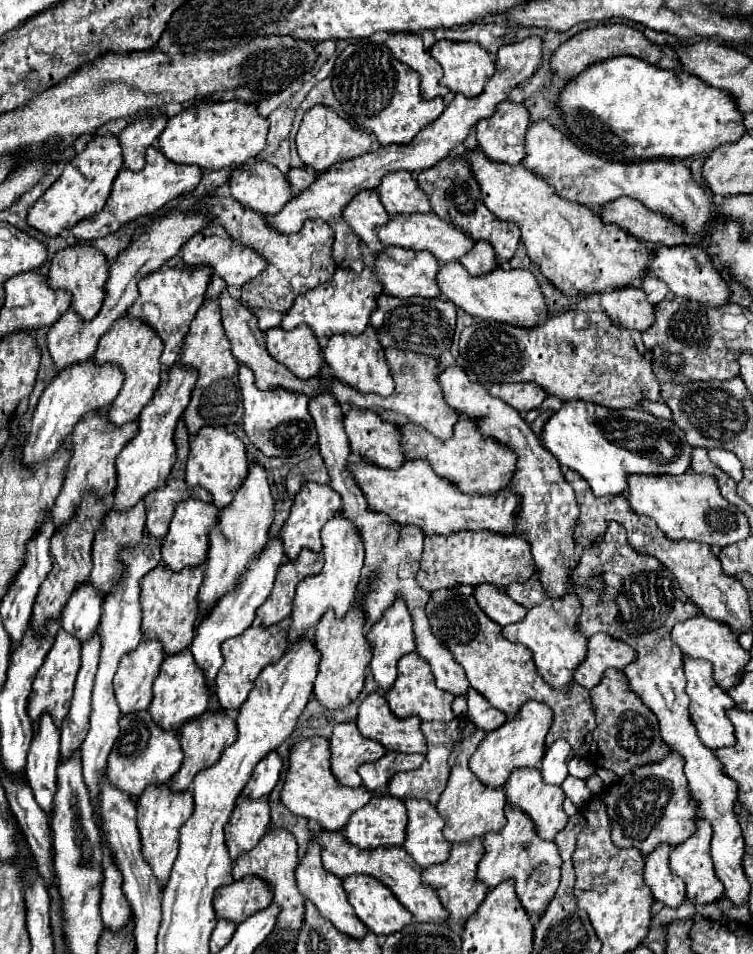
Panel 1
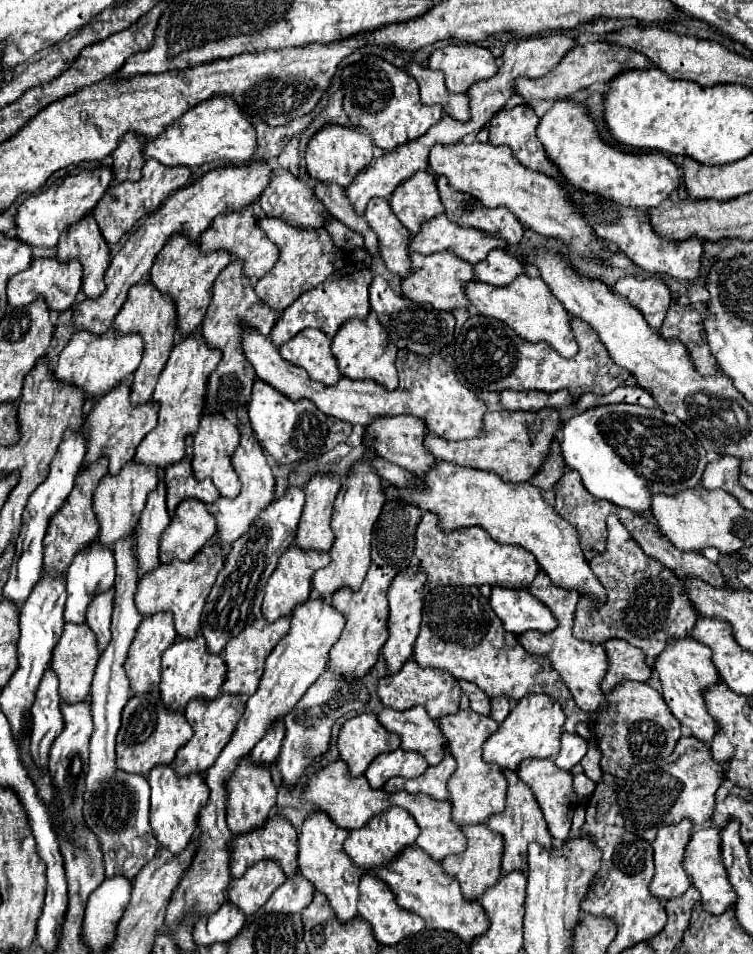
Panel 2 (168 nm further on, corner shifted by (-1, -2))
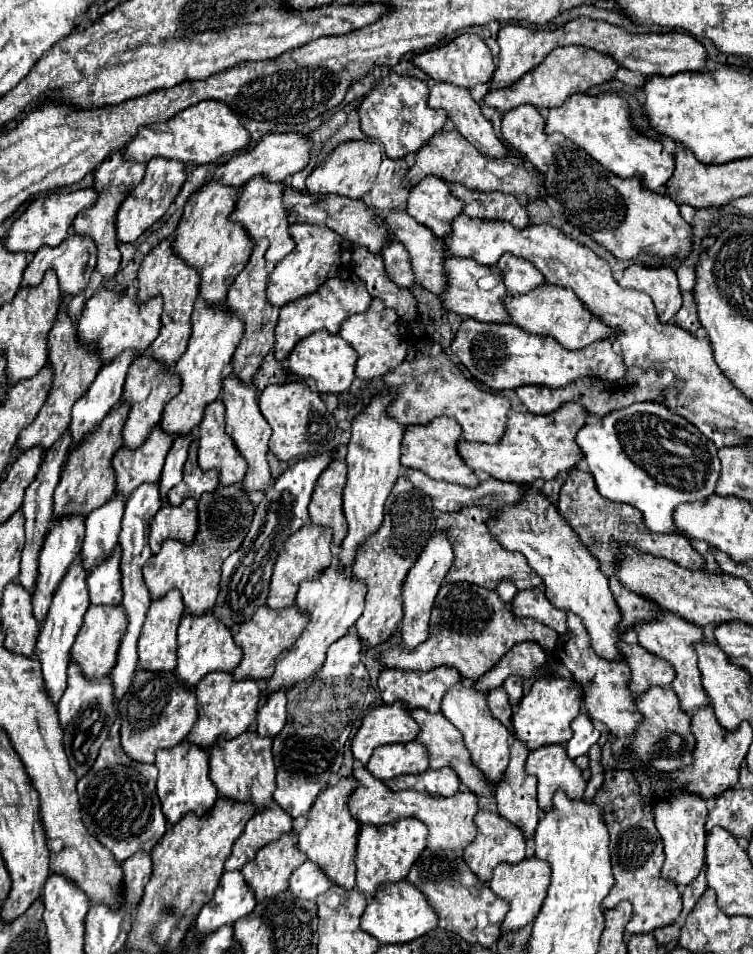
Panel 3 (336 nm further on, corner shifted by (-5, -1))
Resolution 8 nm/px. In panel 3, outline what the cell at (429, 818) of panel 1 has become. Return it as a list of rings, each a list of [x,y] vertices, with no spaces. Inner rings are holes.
[[[366,768],[354,770],[354,776],[358,780],[358,788],[350,796],[350,812],[352,816],[362,822],[362,824],[390,824],[396,822],[398,818],[418,818],[428,826],[428,848],[430,850],[464,850],[474,838],[476,838],[476,824],[474,816],[478,812],[478,798],[474,792],[464,790],[456,792],[450,798],[444,796],[432,796],[426,792],[412,792],[412,790],[402,790],[402,792],[392,792],[386,788],[382,782],[372,780],[372,774]]]

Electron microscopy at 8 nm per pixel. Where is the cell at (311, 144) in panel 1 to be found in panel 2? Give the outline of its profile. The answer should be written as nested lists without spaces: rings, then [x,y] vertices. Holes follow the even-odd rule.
[[[324,125],[320,131],[316,131],[310,137],[304,159],[308,175],[312,179],[334,181],[340,187],[346,187],[362,167],[372,163],[372,151],[374,143],[366,133],[360,133],[354,127],[344,127],[344,125]]]

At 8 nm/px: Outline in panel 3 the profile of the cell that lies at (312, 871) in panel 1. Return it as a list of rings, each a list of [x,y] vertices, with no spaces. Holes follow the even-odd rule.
[[[350,774],[350,776],[340,778],[338,784],[322,790],[322,794],[316,798],[314,806],[308,812],[306,826],[298,834],[298,848],[306,852],[308,860],[320,864],[322,870],[330,876],[330,880],[346,890],[352,890],[356,886],[354,854],[356,854],[356,844],[358,844],[360,822],[354,820],[348,810],[348,798],[356,790],[356,784],[358,782],[354,782],[354,776]]]

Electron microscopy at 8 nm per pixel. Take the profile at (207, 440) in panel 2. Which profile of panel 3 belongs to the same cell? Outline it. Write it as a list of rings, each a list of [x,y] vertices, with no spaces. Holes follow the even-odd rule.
[[[222,400],[206,406],[204,418],[200,422],[200,448],[198,464],[202,470],[220,470],[220,482],[224,486],[244,480],[246,460],[238,454],[232,438],[224,430],[224,404]]]

